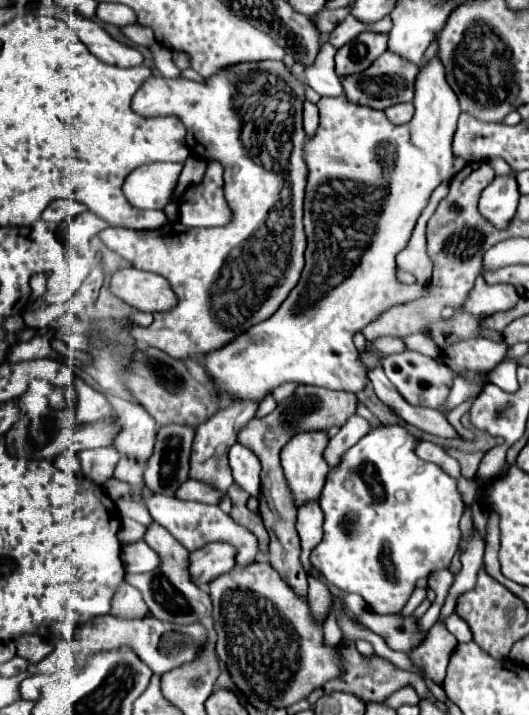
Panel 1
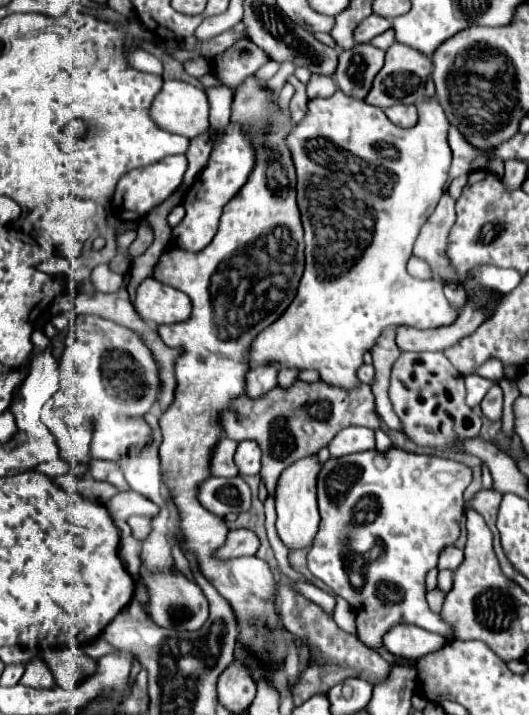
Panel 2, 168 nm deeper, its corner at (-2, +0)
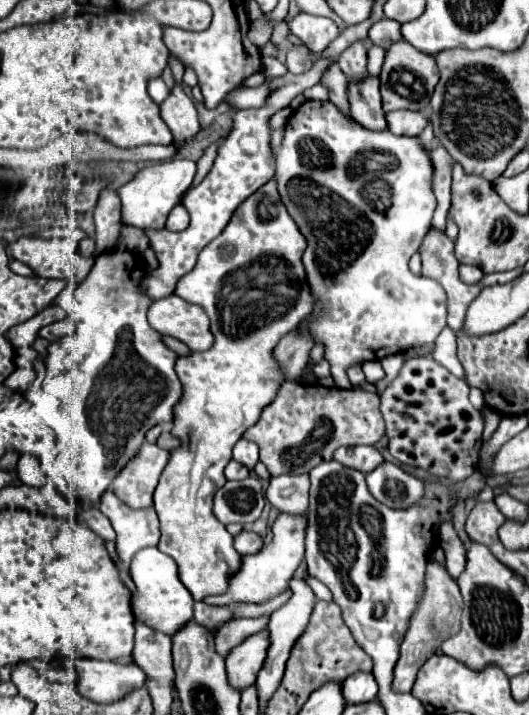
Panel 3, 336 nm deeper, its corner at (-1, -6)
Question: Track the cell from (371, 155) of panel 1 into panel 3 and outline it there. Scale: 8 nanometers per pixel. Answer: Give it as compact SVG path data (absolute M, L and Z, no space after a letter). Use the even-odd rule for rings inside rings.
M306 100L286 122L284 140L276 152L274 180L288 214L308 240L308 250L304 252L302 262L308 284L316 296L316 306L312 316L308 316L304 322L310 326L316 342L326 344L324 356L332 366L332 378L336 380L338 388L352 387L347 376L348 366L366 362L362 366L366 382L376 384L376 380L384 376L384 368L380 362L368 360L382 360L390 354L402 354L402 350L432 344L438 334L440 336L434 342L430 356L454 376L464 376L462 364L456 356L456 336L446 326L444 288L436 280L414 276L408 268L410 256L420 248L426 232L430 230L430 220L436 208L430 188L432 172L430 156L418 138L366 130L354 120L346 118L332 102ZM314 182L328 190L314 190Z

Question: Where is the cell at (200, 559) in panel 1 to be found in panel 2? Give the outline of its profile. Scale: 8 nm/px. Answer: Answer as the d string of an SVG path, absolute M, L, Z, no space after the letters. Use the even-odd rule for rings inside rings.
M239 528L227 534L225 544L219 550L215 550L215 558L229 560L229 558L239 558L239 556L253 556L257 548L259 548L257 536L251 530Z

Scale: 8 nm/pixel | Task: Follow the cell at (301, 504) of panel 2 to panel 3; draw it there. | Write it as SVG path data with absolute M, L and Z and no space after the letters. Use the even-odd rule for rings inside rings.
M280 514L274 522L274 538L268 546L264 546L258 554L242 556L238 572L232 574L228 592L222 596L208 596L204 602L214 606L228 606L228 604L264 604L278 594L288 590L288 584L304 560L304 530L306 530L306 516L290 516Z

